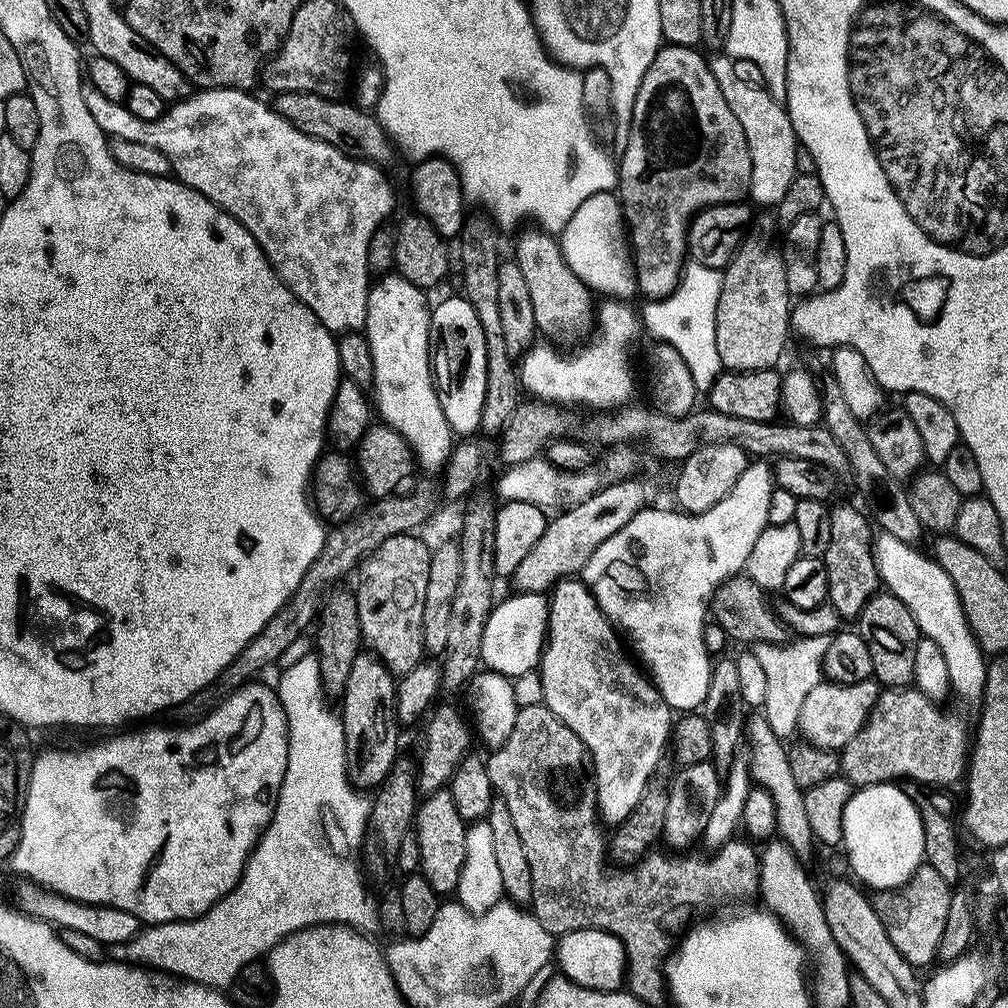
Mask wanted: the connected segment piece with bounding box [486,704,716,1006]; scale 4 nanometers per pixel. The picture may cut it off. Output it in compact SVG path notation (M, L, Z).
M535 704L529 708L520 708L517 714L517 726L514 727L510 740L506 742L500 749L493 751L486 760L488 773L490 774L490 782L492 783L495 795L499 799L506 802L506 806L510 806L510 818L514 818L514 826L518 829L518 834L522 838L522 844L526 846L526 856L530 858L530 874L534 878L534 898L532 899L530 908L540 925L549 932L554 938L561 936L572 936L573 934L587 934L592 929L597 928L603 932L609 932L614 938L618 938L622 942L624 952L628 956L628 970L626 973L626 988L633 996L644 1001L645 1005L660 1004L664 998L666 1000L666 957L669 955L670 949L673 947L672 935L679 928L687 929L688 911L696 912L699 908L704 908L708 904L708 899L712 896L712 887L715 886L716 880L712 877L712 872L704 864L699 864L696 860L687 860L684 854L668 854L672 856L663 856L660 850L653 850L647 856L641 859L640 863L635 865L631 870L620 870L624 872L615 872L614 869L608 868L608 864L604 861L604 855L607 857L610 852L609 845L604 842L604 832L600 829L602 825L602 817L600 814L600 797L596 790L596 781L593 773L590 771L592 764L592 755L588 752L588 748L582 742L582 738L578 738L578 734L574 734L574 730L570 730L570 726L566 726L556 717L552 711L544 704Z

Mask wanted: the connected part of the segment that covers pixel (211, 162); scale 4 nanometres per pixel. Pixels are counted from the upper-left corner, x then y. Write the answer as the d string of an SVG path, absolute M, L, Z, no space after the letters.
M88 86L84 89L86 104L90 108L90 112L94 116L94 123L99 124L99 126L104 131L104 135L111 138L112 140L117 140L118 138L126 138L126 142L138 142L142 146L154 146L158 150L162 150L162 154L166 154L166 158L172 163L172 170L175 176L175 179L179 180L180 183L185 184L186 187L192 188L198 194L202 194L209 200L210 202L214 202L223 212L228 212L231 214L233 218L236 219L239 224L241 224L245 230L251 234L251 236L256 239L258 242L258 246L260 249L264 251L264 257L267 258L269 262L272 263L272 269L276 272L277 276L283 280L285 286L290 289L290 291L295 294L301 302L304 303L306 307L314 313L320 320L320 324L322 327L328 329L329 332L333 334L347 334L347 333L363 333L365 329L368 327L368 293L370 291L370 279L368 280L368 259L372 256L372 243L376 240L376 235L380 232L380 227L383 226L384 223L388 220L388 215L391 214L392 211L396 208L396 192L392 189L392 184L390 181L384 177L385 169L383 167L377 166L367 160L361 160L357 157L348 155L347 152L340 151L339 148L335 148L334 146L330 146L329 144L324 144L320 140L315 140L314 138L310 138L309 136L304 136L300 131L296 128L289 127L287 123L279 122L278 117L273 111L271 107L268 108L263 104L260 100L255 100L255 95L249 94L247 92L239 92L238 90L234 90L233 88L210 88L207 90L197 91L195 94L188 97L186 100L180 101L179 104L173 104L169 107L168 111L165 112L164 117L160 120L154 121L153 124L150 122L142 122L138 118L134 118L134 114L130 114L130 110L124 104L119 104L118 102L110 102L110 98L102 98L102 94L98 91L94 86Z

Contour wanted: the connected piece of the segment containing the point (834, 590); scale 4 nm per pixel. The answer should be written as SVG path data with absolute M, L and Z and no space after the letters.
M852 506L834 508L830 518L832 536L830 550L826 550L822 558L826 566L826 574L830 578L829 603L838 611L841 619L856 620L882 588L873 548L873 525Z

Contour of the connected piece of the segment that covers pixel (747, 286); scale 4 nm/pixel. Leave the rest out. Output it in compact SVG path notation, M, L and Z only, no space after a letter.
M749 235L743 241L733 261L723 271L722 298L718 302L717 342L721 369L728 372L771 372L788 348L788 332L793 331L794 297L786 286L784 254L764 236Z

